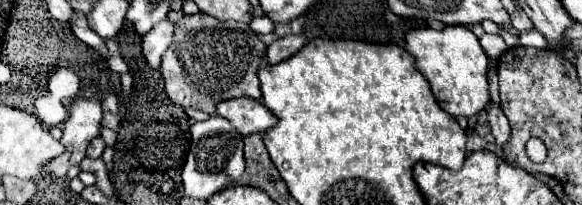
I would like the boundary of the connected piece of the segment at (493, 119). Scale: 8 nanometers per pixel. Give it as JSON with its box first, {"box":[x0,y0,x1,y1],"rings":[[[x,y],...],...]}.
{"box":[488,106,510,146],"rings":[[[500,106],[488,108],[488,124],[490,124],[490,130],[492,130],[496,144],[504,146],[510,138],[510,124],[508,124],[508,118],[504,116],[504,112],[500,110]]]}

